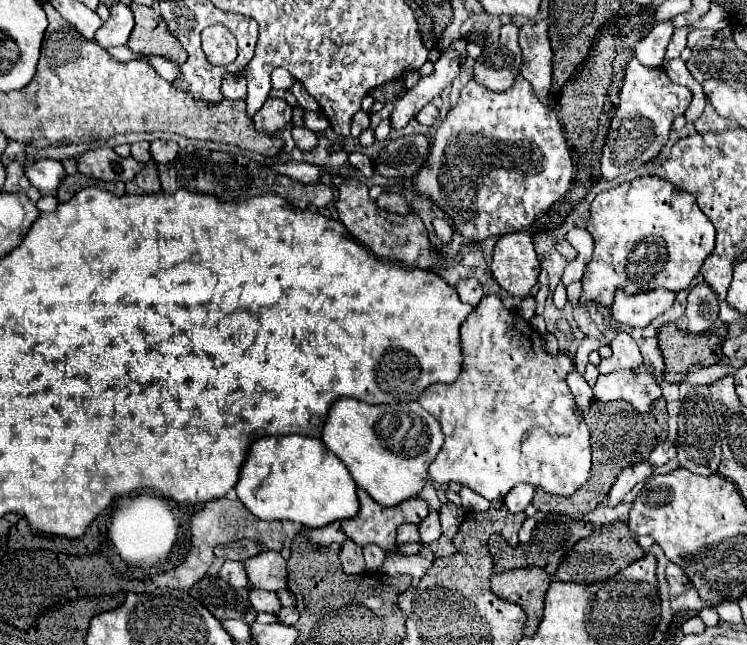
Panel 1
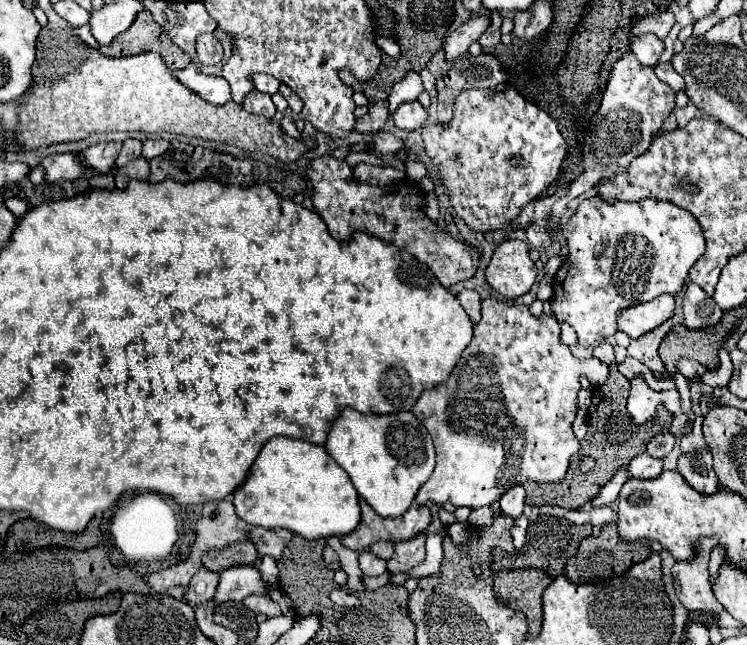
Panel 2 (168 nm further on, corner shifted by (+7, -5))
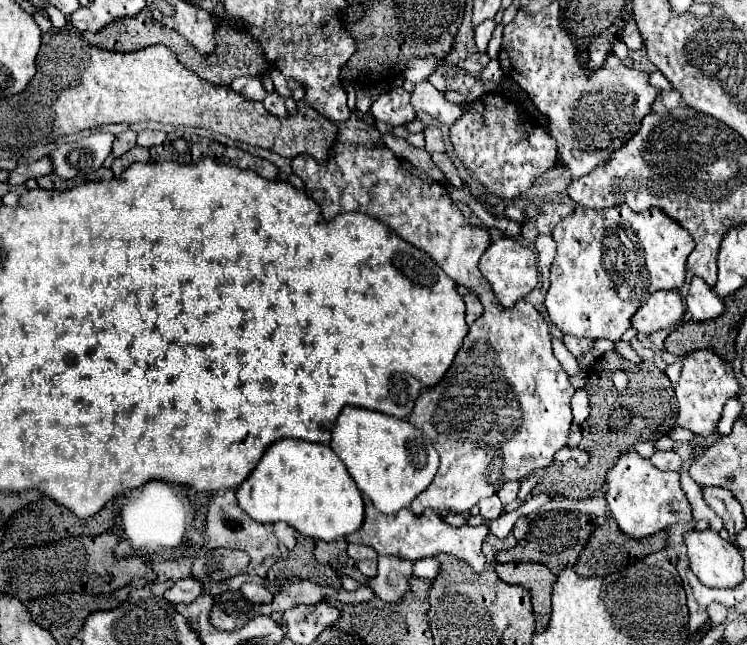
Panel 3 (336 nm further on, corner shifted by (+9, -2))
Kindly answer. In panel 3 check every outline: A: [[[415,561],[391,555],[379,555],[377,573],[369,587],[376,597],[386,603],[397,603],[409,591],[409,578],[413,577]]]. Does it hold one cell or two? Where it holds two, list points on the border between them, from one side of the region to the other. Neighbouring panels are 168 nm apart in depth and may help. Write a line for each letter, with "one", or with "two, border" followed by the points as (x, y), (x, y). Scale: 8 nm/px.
A: one

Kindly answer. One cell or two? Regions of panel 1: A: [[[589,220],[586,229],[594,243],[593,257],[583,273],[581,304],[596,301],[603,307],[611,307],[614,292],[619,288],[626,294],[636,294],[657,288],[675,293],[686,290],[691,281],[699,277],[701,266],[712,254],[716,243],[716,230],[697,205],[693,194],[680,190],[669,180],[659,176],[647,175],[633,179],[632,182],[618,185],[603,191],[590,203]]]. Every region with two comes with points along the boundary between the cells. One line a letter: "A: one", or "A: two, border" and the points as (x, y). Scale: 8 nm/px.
A: one

